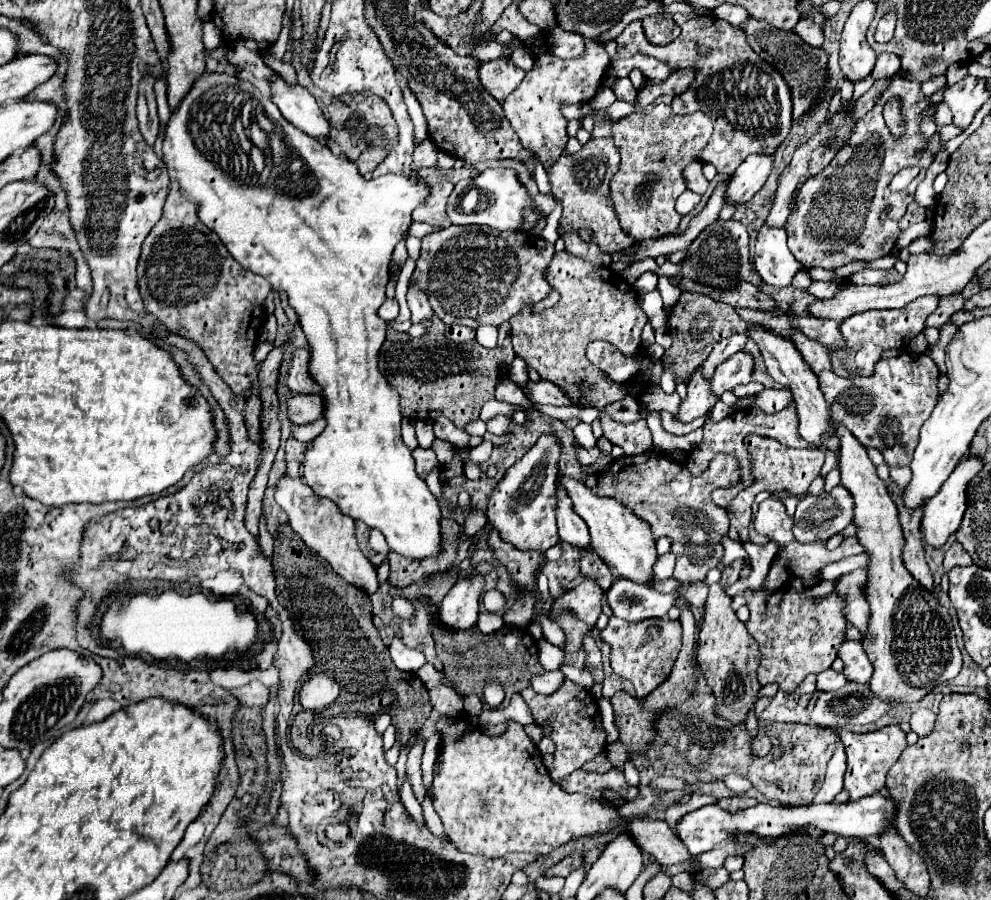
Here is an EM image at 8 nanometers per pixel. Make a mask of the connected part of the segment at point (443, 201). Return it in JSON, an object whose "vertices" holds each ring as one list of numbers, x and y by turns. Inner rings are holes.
{"vertices":[[440,181,440,183,432,185,432,197,412,213,412,219,424,221,424,223,430,223,436,227,448,225,446,205,448,205,448,197,450,197,452,189,454,189,454,183,450,183,450,181]]}

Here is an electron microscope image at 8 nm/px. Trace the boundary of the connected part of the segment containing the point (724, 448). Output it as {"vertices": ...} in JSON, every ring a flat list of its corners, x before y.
{"vertices":[[792,399,786,409,782,409,780,413,774,413,774,415,768,415,768,413,760,413,760,409,738,409,734,411,732,415,728,415,726,419,714,423,714,421,706,421,704,423,704,439,702,443,692,449,688,455,686,455,686,467,690,469,692,475,702,475,710,461,718,455,718,453,726,453,726,455,734,455,738,459,738,465,740,465,741,480,740,482,729,488,718,488,711,493,711,498,717,505,727,508,730,502,736,497,736,495,750,486,752,483,752,477,748,473,748,451,744,447,744,437,750,435,750,433,756,433,756,435,764,435,764,437,774,437,778,439,782,445,786,445,790,448,796,449,816,449,816,445,810,445,808,441,804,441,798,433,798,409,796,409,796,401]]}

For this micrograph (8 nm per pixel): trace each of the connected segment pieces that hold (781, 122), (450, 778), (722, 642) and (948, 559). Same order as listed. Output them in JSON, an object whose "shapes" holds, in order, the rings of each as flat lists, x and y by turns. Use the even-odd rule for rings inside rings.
{"shapes":[[[674,13,674,21,682,27,682,33,676,41,670,41,668,45,652,45,644,35,642,21,632,21,616,39,618,57,632,57,640,51,664,59,674,69,698,69,694,83,682,95,676,95,670,107,676,115,686,115,694,111,704,111,706,115,710,115,714,123,714,133,700,153,700,161,710,161,720,175,730,177,740,161,744,161,744,157,762,151,776,151,776,147,786,139,792,121,790,87,780,71,768,65,768,61,764,61,748,45,746,33,730,25,728,21,712,15,690,17,682,13],[698,45,712,47,712,55,698,57]],[[464,713,456,719,442,715,436,723,436,733,440,737,440,753,438,773,434,775,434,809,442,819,448,839,464,853,502,857,512,851,528,851,534,855,546,855,570,839,606,831,618,821,612,807,580,793,566,793,554,783,538,747,524,733,524,727,512,719,506,721,506,731,502,735,490,737,480,727,472,725]],[[742,565,724,567,720,583,716,587,710,587,704,625,698,633,698,653,696,653,700,671,706,677,708,685,714,689,716,713,720,713,720,717,732,723,742,723,746,719,748,709,756,701,756,693,760,689,760,683,756,679,760,651,756,649,756,643,752,641,752,637,748,637,746,625,736,617,732,609,732,597,726,593,726,587,738,581,740,569]],[[954,541,950,545,950,549,944,553,944,567,946,569,952,569,954,565,970,565,972,563,972,557,968,553,964,553,962,549,962,543]]]}

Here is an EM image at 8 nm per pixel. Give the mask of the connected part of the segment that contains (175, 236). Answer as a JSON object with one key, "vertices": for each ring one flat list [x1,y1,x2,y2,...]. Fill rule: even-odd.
{"vertices":[[178,183,170,185,170,193,166,197,166,205,162,211,162,219,148,233,140,261,138,261,138,287,144,299,144,307,148,313,156,315,156,319,166,325,170,331,178,331,184,337,190,337,200,343,206,357,212,361,214,369,224,377,230,389,240,395,258,383,260,363,254,359,254,351,258,345,260,331,266,323,264,299,270,291,268,281,264,277,248,273,224,247,220,237,212,233,198,217,196,205,186,201,180,193]]}

